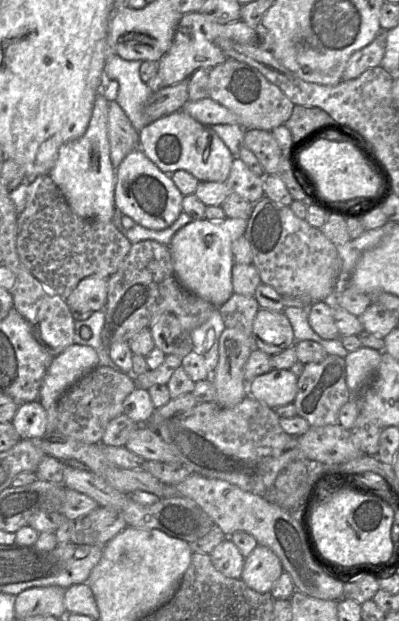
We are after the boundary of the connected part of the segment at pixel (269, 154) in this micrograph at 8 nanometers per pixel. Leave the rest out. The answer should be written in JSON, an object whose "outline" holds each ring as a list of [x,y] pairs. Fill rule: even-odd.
{"outline":[[[246,130],[242,146],[255,154],[266,175],[278,174],[280,160],[284,154],[271,131]]]}

